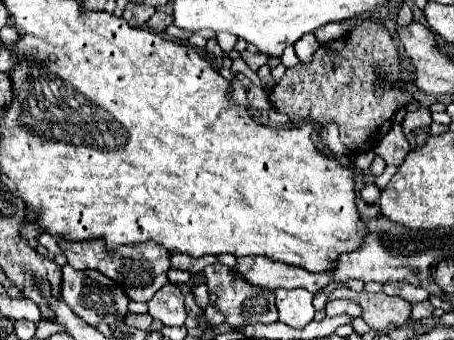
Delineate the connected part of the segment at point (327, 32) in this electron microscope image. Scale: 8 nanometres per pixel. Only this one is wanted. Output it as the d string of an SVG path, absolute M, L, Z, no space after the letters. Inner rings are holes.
M327 24L327 26L321 26L317 32L315 32L315 38L321 42L321 44L327 44L331 40L339 40L347 34L347 28L343 24Z

